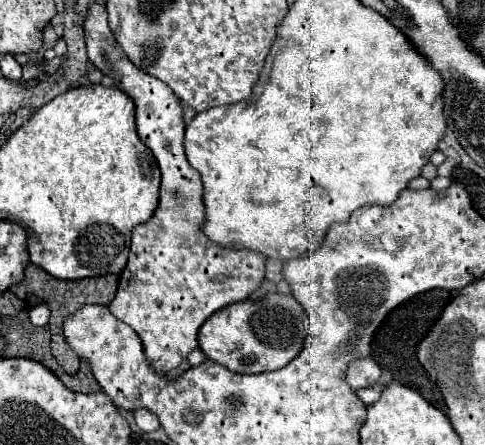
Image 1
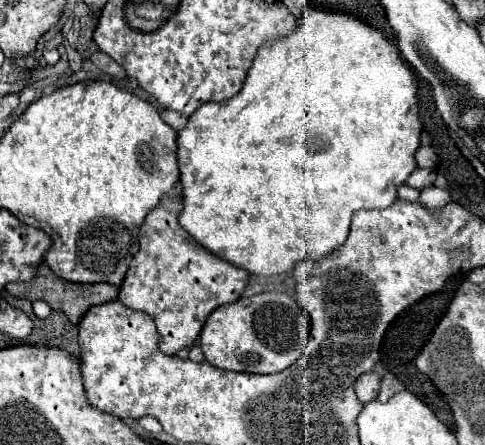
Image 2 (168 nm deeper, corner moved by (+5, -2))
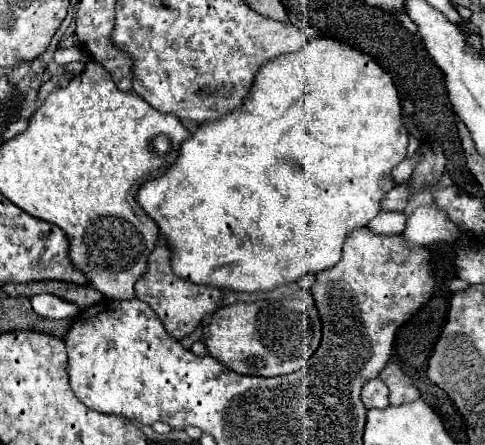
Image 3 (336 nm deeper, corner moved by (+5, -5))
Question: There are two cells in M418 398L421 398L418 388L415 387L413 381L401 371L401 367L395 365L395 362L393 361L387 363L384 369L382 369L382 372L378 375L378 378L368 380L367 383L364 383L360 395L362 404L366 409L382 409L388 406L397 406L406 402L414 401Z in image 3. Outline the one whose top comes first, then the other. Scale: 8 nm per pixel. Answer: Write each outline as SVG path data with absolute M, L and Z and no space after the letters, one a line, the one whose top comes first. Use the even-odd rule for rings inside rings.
M393 361L387 363L378 378L388 387L389 406L397 406L421 398L413 381Z
M379 378L368 380L362 386L360 399L366 409L386 408L389 406L389 390Z

